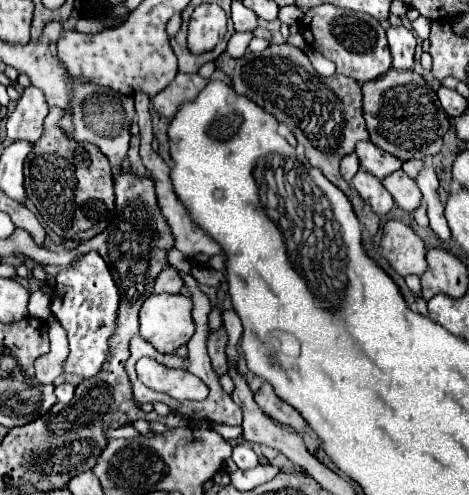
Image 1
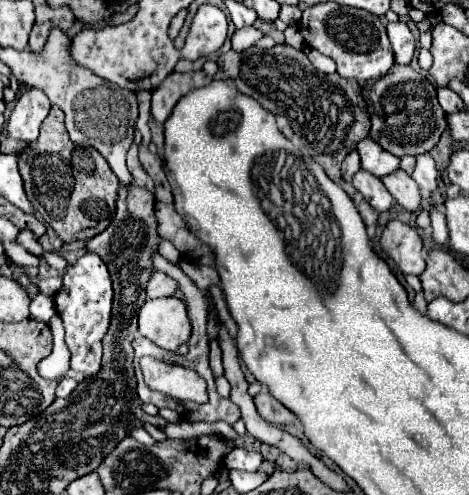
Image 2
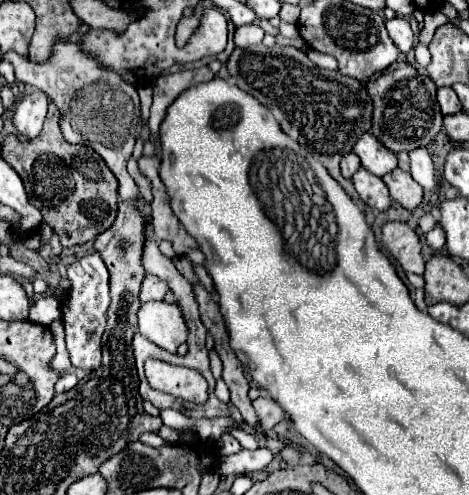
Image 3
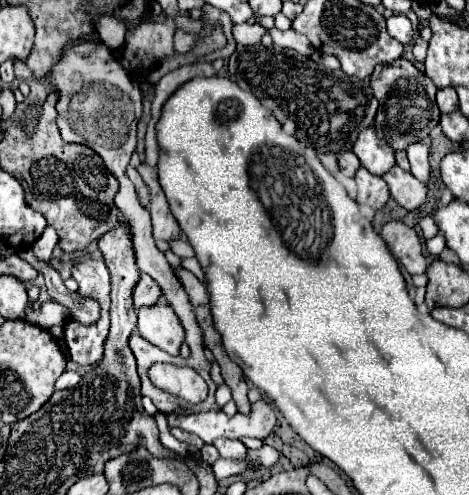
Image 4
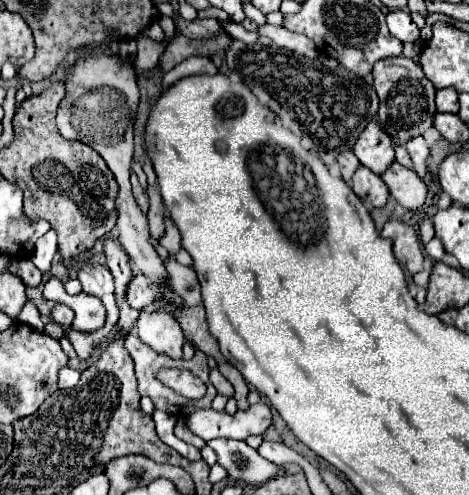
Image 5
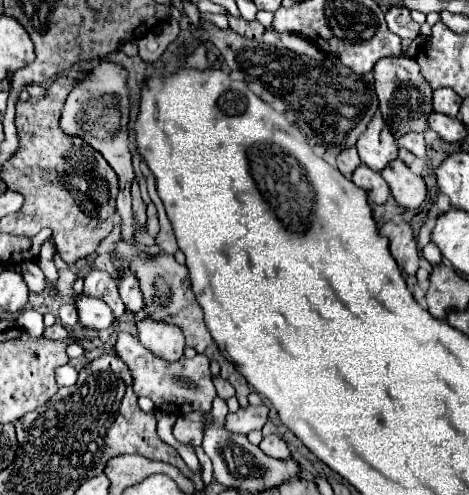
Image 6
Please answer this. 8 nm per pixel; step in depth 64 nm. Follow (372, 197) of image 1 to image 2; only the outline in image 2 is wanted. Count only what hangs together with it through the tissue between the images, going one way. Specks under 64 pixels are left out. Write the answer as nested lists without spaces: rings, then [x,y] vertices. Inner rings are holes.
[[[358,170],[352,184],[376,212],[386,212],[394,206],[394,200],[392,196],[388,196],[388,190],[384,188],[382,180],[376,178],[374,174],[366,170]]]

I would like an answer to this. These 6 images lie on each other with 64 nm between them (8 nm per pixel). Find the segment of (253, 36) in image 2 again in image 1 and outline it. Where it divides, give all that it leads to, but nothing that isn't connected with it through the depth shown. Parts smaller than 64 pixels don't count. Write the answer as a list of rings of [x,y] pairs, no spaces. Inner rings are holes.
[[[236,32],[236,34],[228,40],[226,52],[228,52],[232,58],[240,58],[240,56],[244,56],[250,40],[252,40],[252,34],[250,34],[250,32]]]

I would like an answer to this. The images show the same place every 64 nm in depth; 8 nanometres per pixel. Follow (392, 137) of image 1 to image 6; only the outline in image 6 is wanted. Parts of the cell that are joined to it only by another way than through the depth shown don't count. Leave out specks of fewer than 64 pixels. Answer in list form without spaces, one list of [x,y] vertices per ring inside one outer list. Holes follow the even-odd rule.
[[[396,56],[396,58],[382,58],[374,66],[374,88],[380,100],[380,114],[394,134],[400,138],[408,132],[424,132],[428,128],[428,116],[432,108],[432,88],[420,74],[420,68],[414,58]]]

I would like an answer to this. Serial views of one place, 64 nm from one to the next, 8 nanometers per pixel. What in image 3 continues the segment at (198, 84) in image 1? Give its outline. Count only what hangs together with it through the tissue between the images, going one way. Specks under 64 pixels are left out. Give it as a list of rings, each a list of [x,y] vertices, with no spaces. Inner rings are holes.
[[[208,66],[198,68],[198,70],[184,70],[184,72],[160,76],[156,80],[156,84],[152,86],[152,90],[154,90],[154,102],[152,102],[152,108],[150,108],[150,122],[148,122],[152,134],[158,132],[158,126],[164,120],[168,106],[184,90],[188,90],[190,86],[196,86],[200,82],[208,82],[212,78],[214,78],[214,74],[208,70]]]

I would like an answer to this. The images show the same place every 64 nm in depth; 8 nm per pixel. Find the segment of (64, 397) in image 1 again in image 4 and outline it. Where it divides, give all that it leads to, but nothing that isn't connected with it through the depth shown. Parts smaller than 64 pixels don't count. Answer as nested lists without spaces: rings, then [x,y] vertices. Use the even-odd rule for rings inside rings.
[[[66,370],[66,372],[58,378],[58,382],[56,382],[56,390],[72,388],[72,386],[76,386],[78,382],[80,382],[80,374],[78,374],[78,372],[70,372],[70,370]]]

